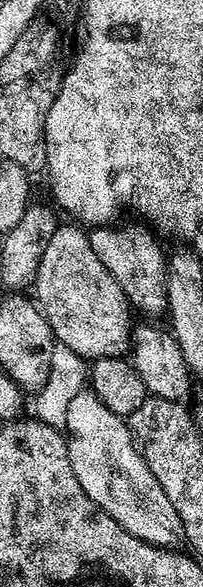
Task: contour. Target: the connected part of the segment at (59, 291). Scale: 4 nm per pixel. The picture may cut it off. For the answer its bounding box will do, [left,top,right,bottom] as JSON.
[34,224,134,362]

